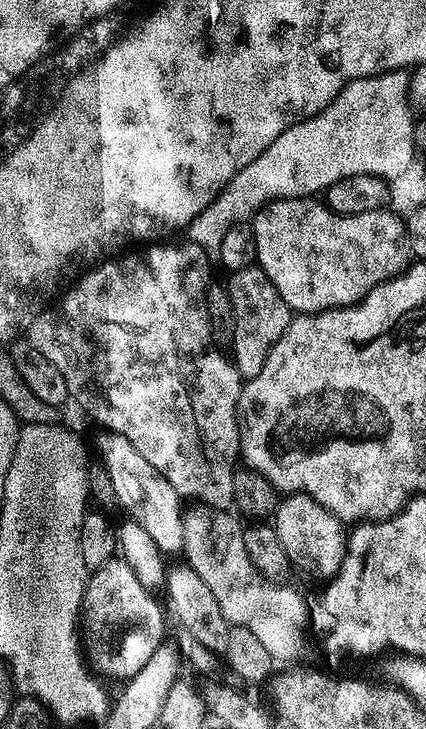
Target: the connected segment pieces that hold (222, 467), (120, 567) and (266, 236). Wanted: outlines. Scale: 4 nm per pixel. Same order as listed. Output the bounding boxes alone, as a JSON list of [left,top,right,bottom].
[[26,242,242,510],[82,558,166,678],[250,198,406,314]]

